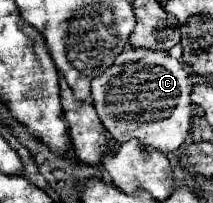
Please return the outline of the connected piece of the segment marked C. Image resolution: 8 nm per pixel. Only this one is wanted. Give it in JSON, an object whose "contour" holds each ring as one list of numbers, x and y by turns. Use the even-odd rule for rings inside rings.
{"contour":[[126,46,114,66,92,80,92,104,104,124,118,144,132,138,140,144,160,150,162,154,176,152,188,132,192,118,190,92,194,86,192,70,174,60,168,52,142,50]]}

